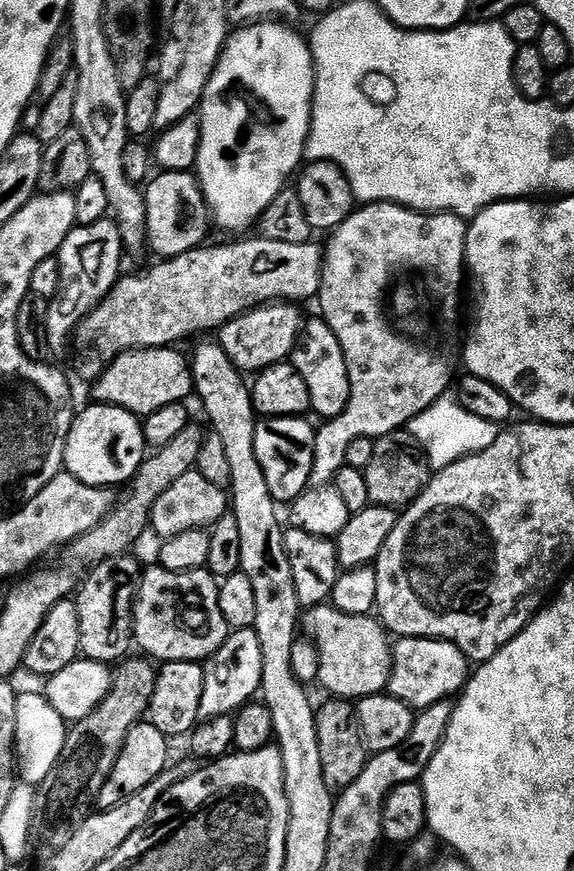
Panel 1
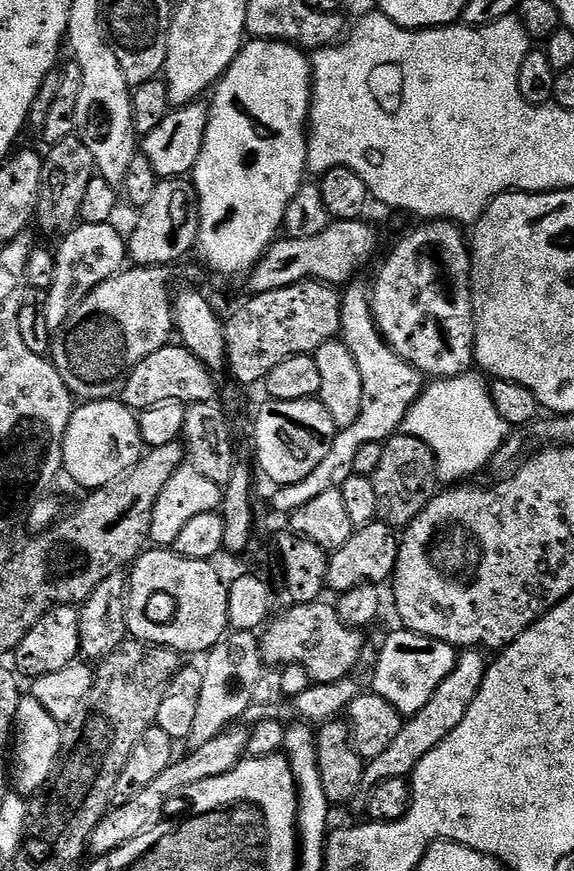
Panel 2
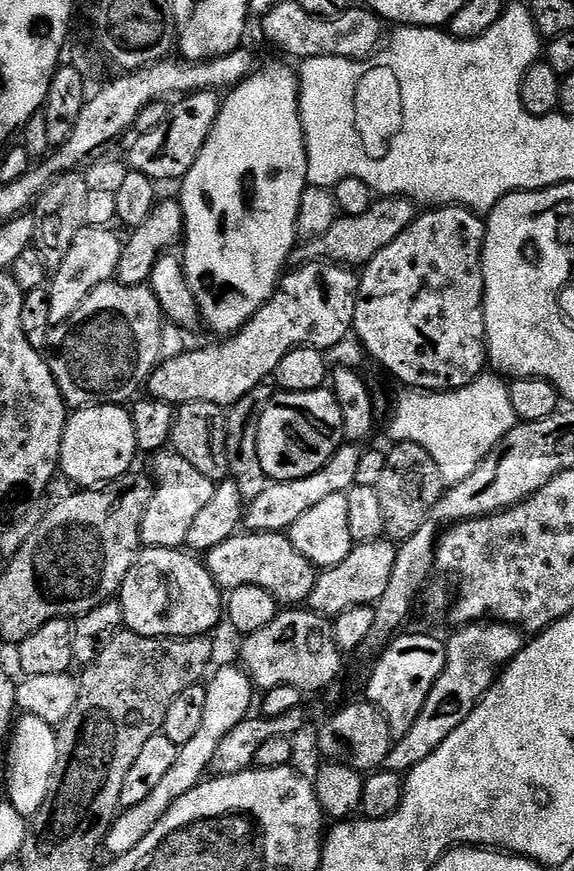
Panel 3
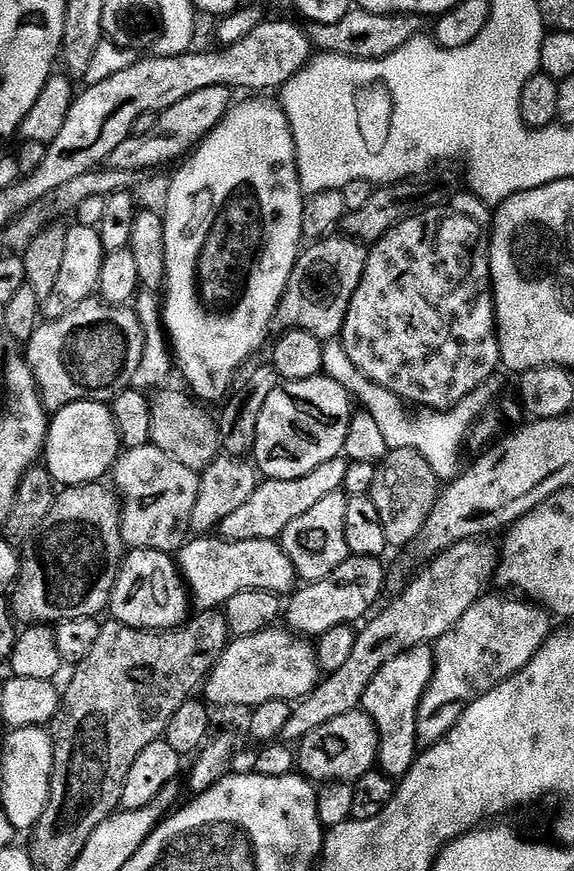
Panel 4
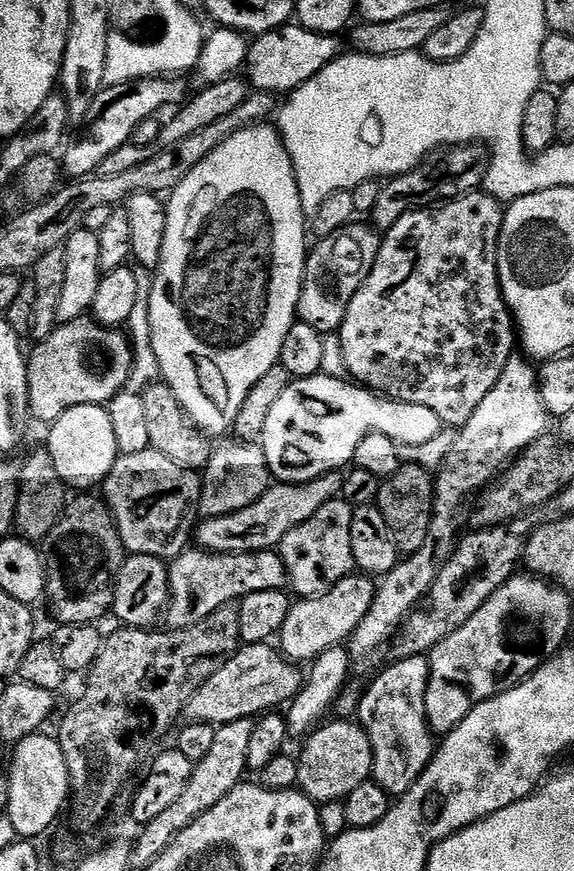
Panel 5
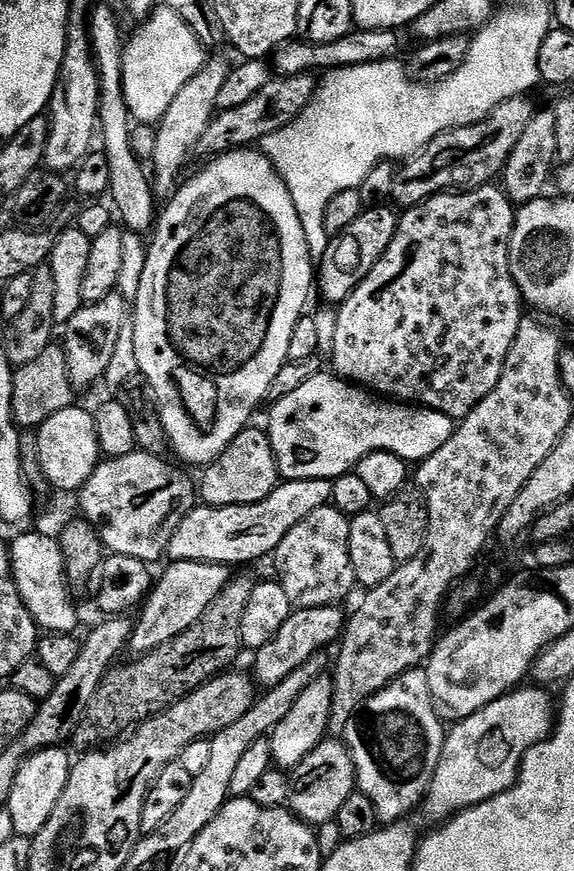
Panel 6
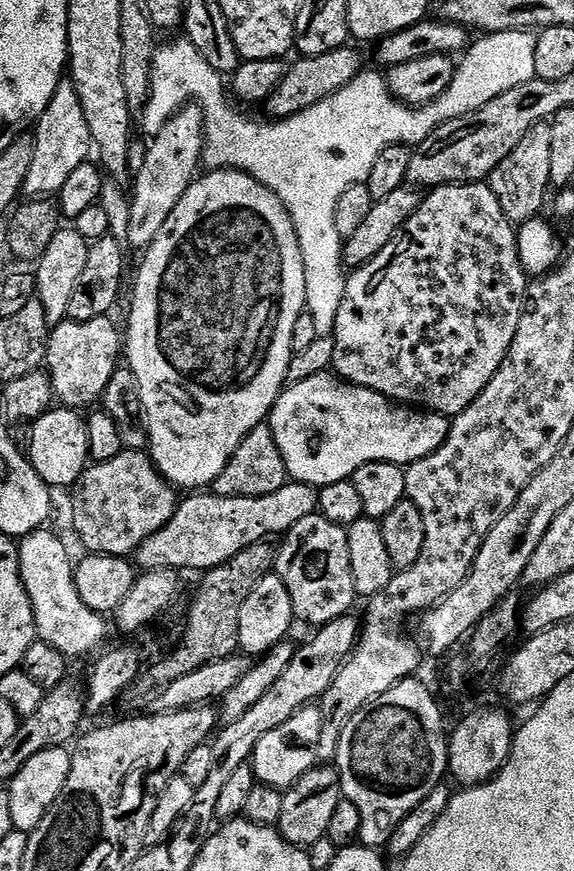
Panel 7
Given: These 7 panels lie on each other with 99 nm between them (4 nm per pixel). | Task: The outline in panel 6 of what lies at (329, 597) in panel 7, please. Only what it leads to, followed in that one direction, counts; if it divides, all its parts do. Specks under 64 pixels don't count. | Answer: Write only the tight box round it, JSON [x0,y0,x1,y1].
[274,506,356,609]

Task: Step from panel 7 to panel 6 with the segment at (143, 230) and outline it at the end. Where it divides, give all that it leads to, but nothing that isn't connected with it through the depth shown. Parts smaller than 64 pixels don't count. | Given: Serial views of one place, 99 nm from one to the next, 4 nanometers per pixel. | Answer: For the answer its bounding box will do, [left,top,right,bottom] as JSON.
[150,56,233,197]

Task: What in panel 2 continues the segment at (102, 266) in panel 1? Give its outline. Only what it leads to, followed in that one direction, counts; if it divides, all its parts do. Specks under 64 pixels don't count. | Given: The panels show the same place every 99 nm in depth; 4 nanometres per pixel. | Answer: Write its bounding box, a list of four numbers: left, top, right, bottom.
[46,223,126,330]

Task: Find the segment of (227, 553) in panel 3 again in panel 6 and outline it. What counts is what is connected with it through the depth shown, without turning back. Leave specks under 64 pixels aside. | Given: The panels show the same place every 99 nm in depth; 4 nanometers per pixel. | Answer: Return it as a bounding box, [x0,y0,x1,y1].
[127,560,234,654]

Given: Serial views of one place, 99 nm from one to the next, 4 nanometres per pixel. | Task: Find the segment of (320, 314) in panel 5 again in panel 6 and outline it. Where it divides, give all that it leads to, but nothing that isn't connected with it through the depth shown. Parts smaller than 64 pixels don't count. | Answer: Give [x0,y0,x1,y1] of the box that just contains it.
[318,206,398,306]

